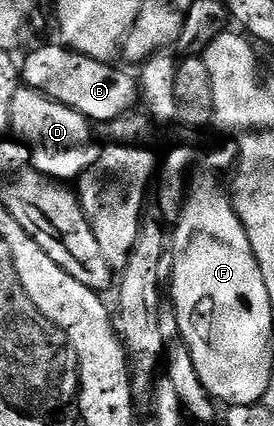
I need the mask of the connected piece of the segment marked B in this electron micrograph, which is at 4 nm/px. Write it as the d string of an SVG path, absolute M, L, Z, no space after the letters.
M54 43L33 49L21 60L21 80L26 87L77 110L77 114L84 116L88 122L99 123L100 126L136 111L140 103L139 81L132 73L130 76L114 68L114 63L94 60L80 52L72 52L62 43Z

